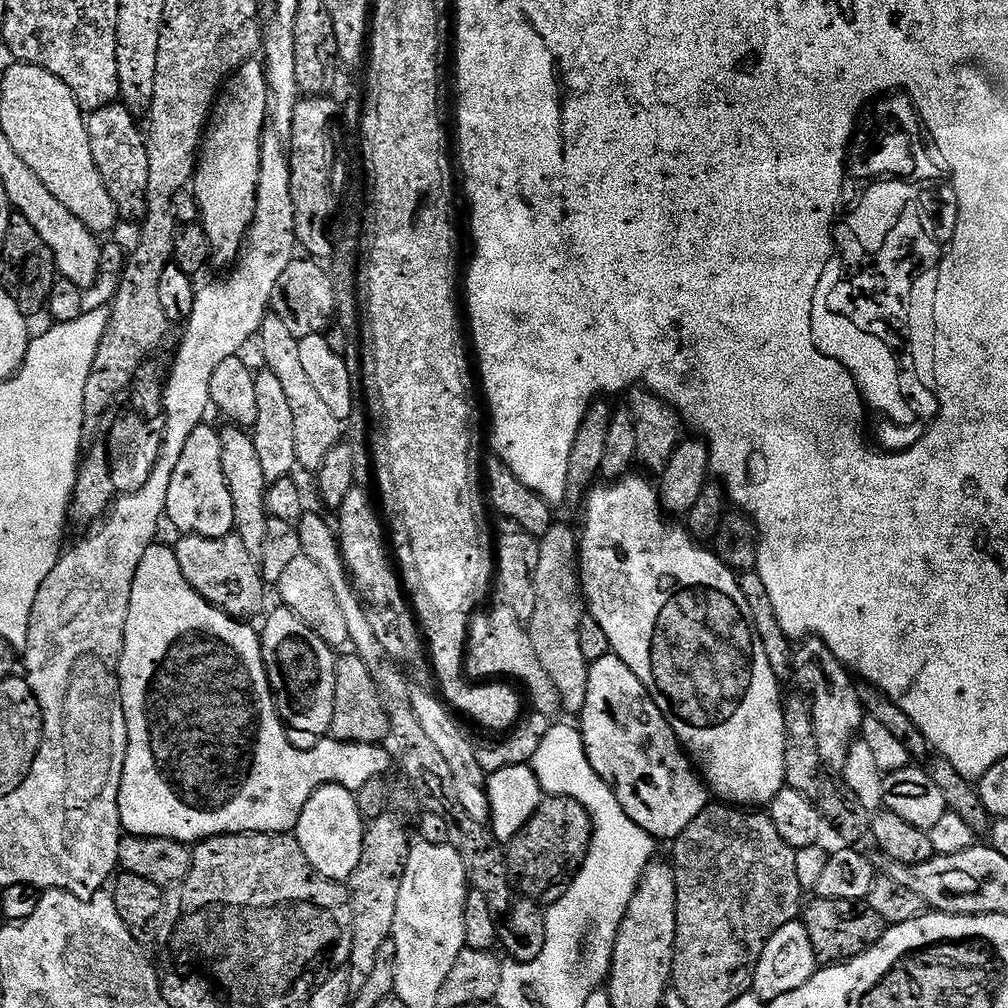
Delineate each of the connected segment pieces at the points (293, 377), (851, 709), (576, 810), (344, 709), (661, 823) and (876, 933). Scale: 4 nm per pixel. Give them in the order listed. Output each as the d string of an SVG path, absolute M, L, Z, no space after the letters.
M274 314L264 317L262 326L258 333L260 348L264 351L264 360L267 371L282 382L282 390L286 393L286 399L290 402L290 411L294 413L294 454L296 463L301 469L305 468L308 474L314 474L322 466L326 459L326 454L334 450L336 444L342 440L342 421L334 418L334 413L322 403L315 391L310 377L306 375L306 369L302 367L302 361L298 355L300 339L286 327L286 322Z
M805 638L792 653L794 684L808 698L814 718L814 734L818 737L818 754L822 754L825 769L832 774L843 773L854 737L863 729L866 713L859 700L859 687L853 673L824 642Z
M545 795L530 822L513 838L506 852L510 879L517 893L537 902L555 901L580 871L591 841L592 819L582 802Z
M341 655L334 670L334 718L332 719L331 739L341 744L383 745L388 738L390 718L385 697L380 697L378 681L373 669L366 666L361 656Z
M609 654L591 661L588 670L588 685L586 686L586 706L584 707L584 711L579 713L578 727L584 739L584 749L590 758L590 766L594 766L596 773L612 787L612 793L616 795L618 802L622 806L622 810L626 810L626 814L629 818L638 826L642 826L642 830L646 830L657 841L675 841L676 837L684 833L686 826L690 826L690 822L694 822L694 818L698 818L698 814L702 814L702 810L708 807L710 803L710 793L703 779L698 775L693 761L690 759L688 753L684 751L679 738L674 734L670 722L666 722L662 710L658 710L654 698L646 690L646 686L642 686L638 674L634 674L634 670L630 670L630 666L626 666L626 662L622 662L615 654Z
M813 899L813 904L803 909L802 923L810 934L810 946L814 946L814 954L821 965L845 964L848 960L858 958L866 950L870 950L884 936L886 923L867 903L854 900L822 900Z

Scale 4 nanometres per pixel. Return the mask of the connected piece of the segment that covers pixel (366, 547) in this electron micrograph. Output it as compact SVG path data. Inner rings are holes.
M357 486L346 494L346 502L338 510L338 539L340 552L344 555L345 565L354 581L355 589L365 601L384 602L393 595L392 568L387 564L388 544L384 541L384 528L380 516L372 509L372 500L363 486ZM368 599L368 600L367 600Z

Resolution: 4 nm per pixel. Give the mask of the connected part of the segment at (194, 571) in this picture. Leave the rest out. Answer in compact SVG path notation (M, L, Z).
M184 534L179 539L174 544L178 567L182 569L182 578L190 582L193 590L228 616L252 618L248 616L254 615L264 604L266 583L257 557L246 550L242 538L235 534L222 538Z

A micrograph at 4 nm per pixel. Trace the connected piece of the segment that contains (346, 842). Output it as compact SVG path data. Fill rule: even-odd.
M324 784L313 794L302 810L294 835L302 846L302 854L319 876L328 880L346 882L362 858L362 842L366 822L358 810L355 795L340 784Z

